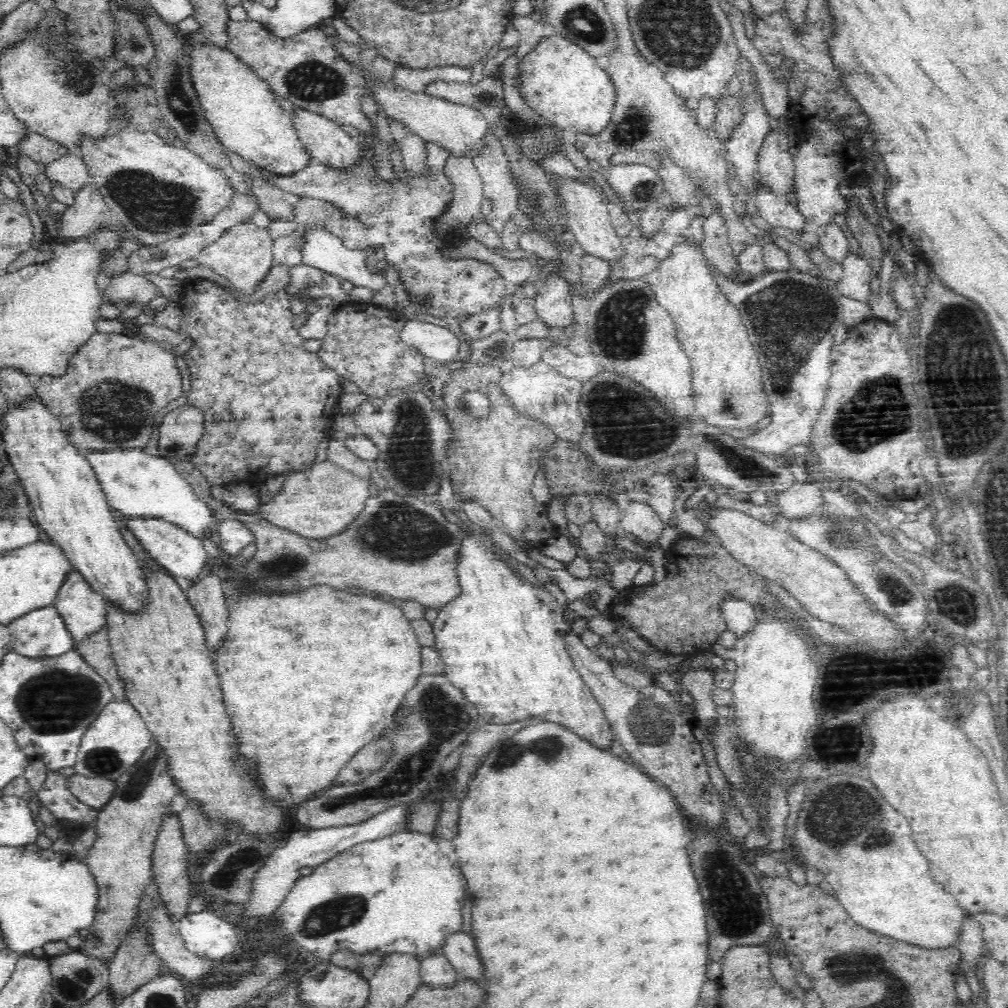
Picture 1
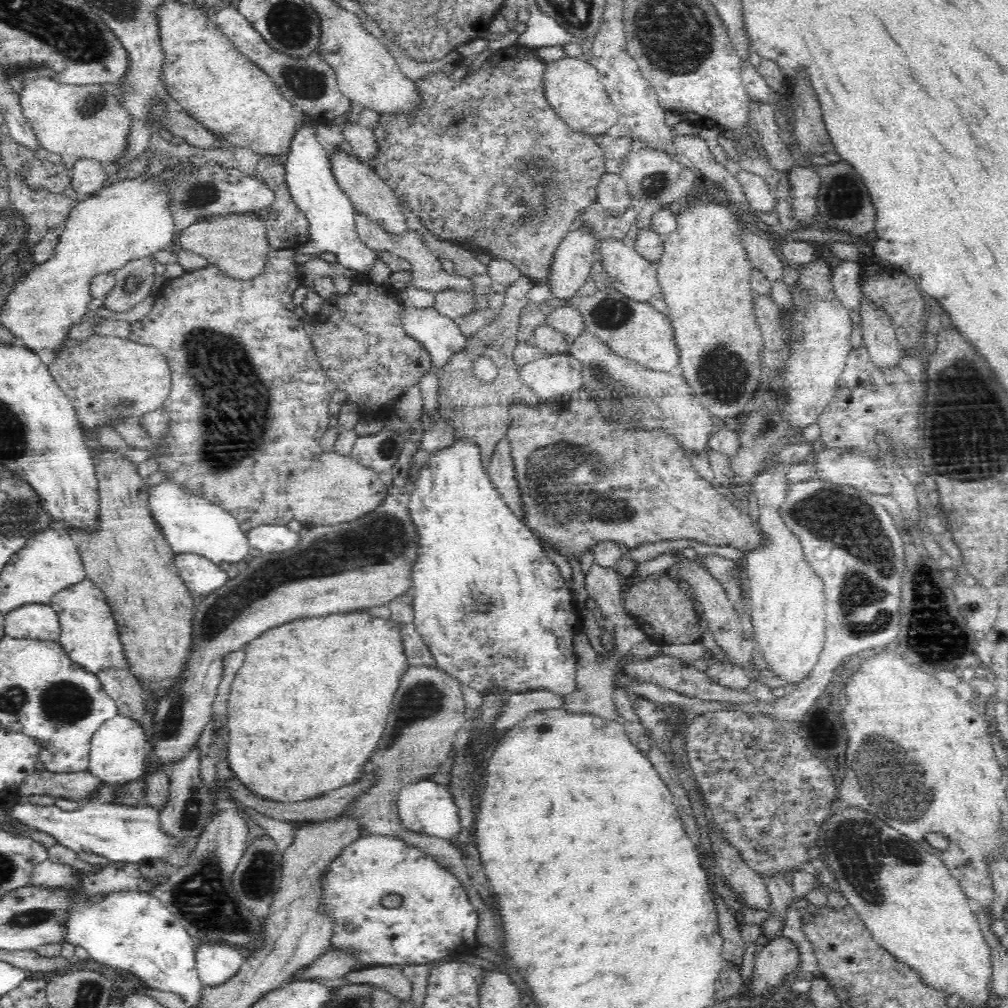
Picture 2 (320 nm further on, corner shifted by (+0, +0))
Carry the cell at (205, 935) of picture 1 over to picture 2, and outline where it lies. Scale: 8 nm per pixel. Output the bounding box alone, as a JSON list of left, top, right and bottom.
[194,940,246,986]

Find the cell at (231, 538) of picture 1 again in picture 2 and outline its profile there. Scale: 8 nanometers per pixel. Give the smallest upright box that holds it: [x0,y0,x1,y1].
[245,525,298,554]

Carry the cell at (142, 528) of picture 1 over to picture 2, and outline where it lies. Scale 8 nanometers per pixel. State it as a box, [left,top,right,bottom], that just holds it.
[175,553,229,596]

